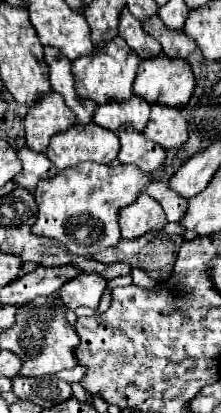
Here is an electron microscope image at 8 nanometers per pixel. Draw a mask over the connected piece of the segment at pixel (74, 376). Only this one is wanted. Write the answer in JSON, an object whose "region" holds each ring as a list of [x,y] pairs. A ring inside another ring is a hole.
{"region":[[[75,366],[73,370],[61,370],[57,376],[67,382],[79,382],[85,376],[85,370],[87,370],[85,366]]]}

